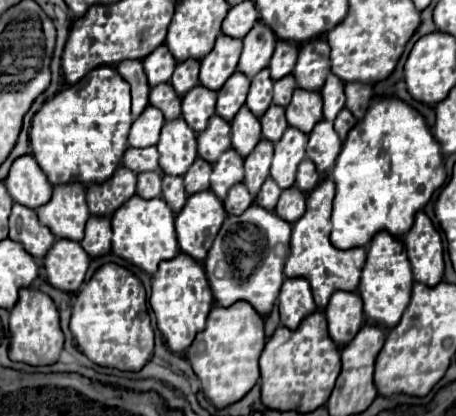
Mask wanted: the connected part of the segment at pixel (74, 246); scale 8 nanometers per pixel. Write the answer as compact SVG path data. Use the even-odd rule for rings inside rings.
M58 239L44 257L48 283L60 291L76 293L84 281L90 257L78 241Z

